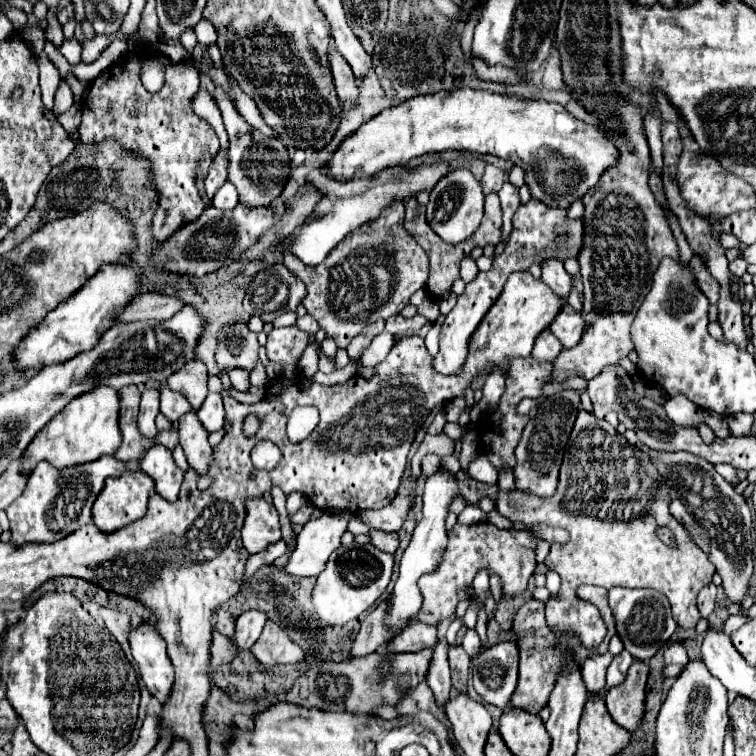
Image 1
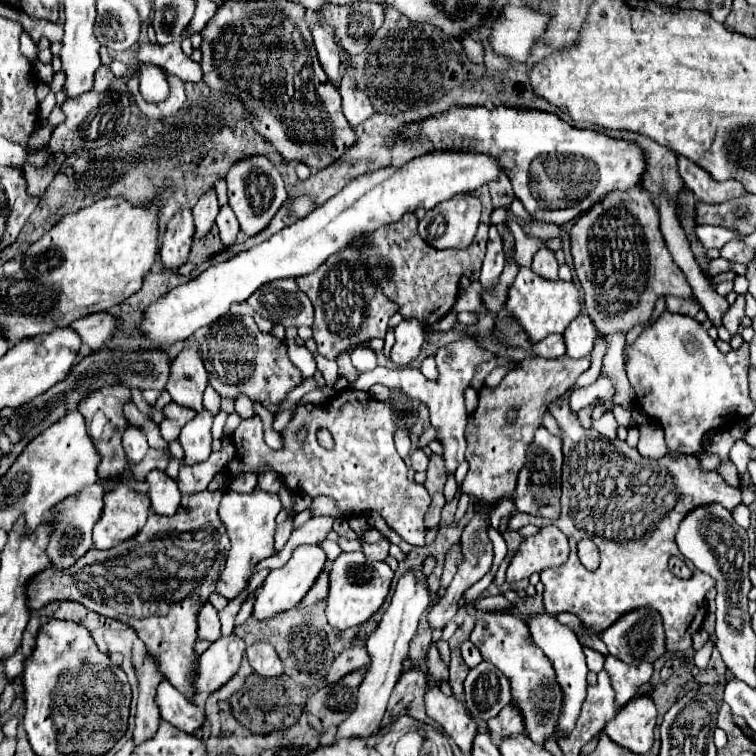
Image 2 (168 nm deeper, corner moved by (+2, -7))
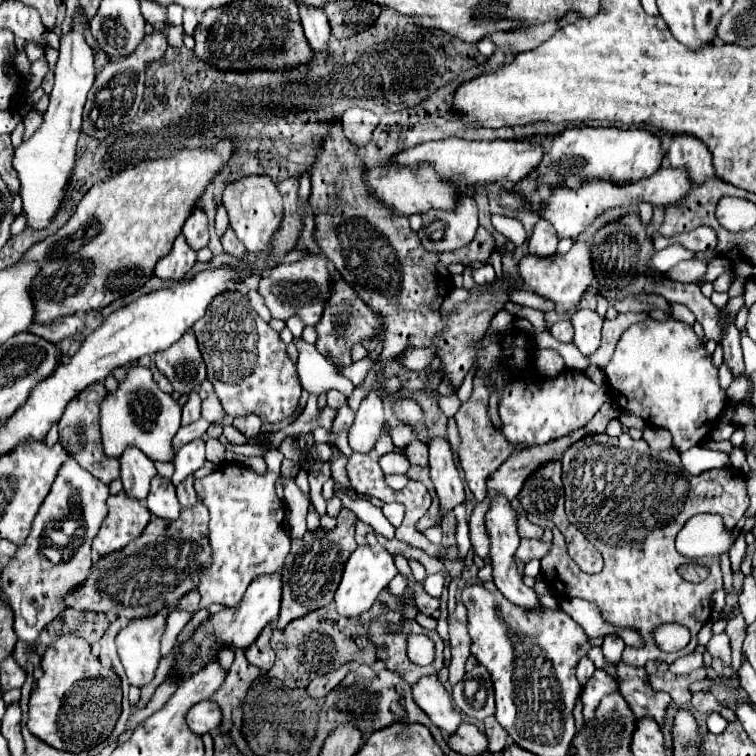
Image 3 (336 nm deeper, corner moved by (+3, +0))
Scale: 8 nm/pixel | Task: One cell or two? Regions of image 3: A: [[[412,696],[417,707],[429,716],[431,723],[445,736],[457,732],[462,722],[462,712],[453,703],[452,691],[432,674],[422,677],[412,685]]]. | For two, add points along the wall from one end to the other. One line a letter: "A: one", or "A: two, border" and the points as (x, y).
A: one

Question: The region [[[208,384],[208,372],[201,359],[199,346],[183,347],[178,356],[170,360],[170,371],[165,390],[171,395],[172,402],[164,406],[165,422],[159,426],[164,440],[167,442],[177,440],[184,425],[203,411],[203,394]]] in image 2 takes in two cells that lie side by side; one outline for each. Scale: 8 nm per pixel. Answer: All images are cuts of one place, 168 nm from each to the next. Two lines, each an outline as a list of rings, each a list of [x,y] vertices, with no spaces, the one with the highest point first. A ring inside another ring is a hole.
[[[199,346],[183,347],[177,357],[170,360],[170,371],[165,390],[171,395],[173,403],[194,409],[196,414],[203,411],[203,394],[209,384],[208,372],[204,367]]]
[[[169,403],[163,408],[166,418],[165,422],[159,426],[162,438],[167,442],[174,441],[180,436],[180,432],[186,423],[196,417],[196,411],[189,407],[182,407],[176,403]]]

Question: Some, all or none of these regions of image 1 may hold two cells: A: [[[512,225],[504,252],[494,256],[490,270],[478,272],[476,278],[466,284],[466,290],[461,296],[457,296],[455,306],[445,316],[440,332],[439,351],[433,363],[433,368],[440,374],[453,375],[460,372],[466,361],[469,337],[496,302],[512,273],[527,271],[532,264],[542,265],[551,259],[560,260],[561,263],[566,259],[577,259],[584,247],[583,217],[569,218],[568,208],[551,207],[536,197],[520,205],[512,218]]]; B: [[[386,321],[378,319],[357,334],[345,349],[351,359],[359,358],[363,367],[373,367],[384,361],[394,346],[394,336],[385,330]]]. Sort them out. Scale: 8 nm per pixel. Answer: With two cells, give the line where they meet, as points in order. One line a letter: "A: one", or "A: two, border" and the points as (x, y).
A: one
B: two, border (384, 330), (371, 340), (359, 357)

